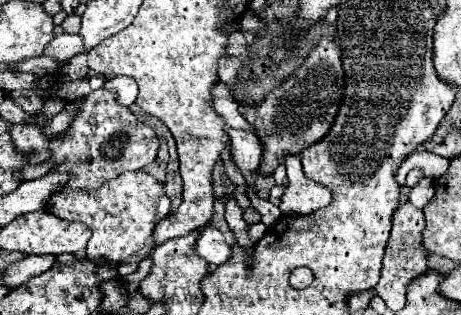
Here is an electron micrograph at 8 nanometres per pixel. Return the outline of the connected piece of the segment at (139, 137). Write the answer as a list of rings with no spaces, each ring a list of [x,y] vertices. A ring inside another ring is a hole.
[[[97,89],[83,99],[77,99],[75,103],[79,103],[79,111],[73,117],[71,125],[67,127],[67,131],[55,135],[47,145],[51,155],[45,163],[53,163],[51,173],[69,171],[71,175],[71,179],[63,187],[91,191],[125,171],[137,171],[155,161],[159,149],[155,131],[137,121],[129,107],[119,105],[113,93]]]

